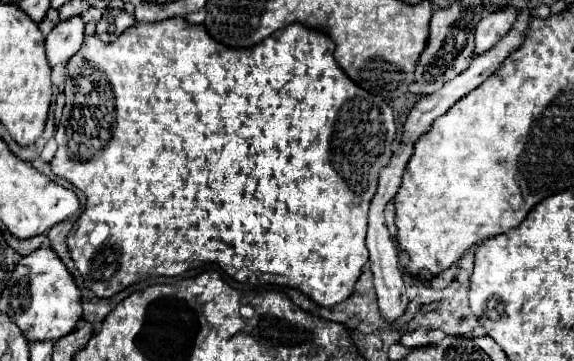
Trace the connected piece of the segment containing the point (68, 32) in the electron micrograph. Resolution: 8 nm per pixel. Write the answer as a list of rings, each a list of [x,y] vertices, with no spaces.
[[[72,16],[54,26],[54,30],[46,36],[46,56],[50,66],[66,64],[70,56],[74,56],[84,42],[84,20],[82,16]]]

